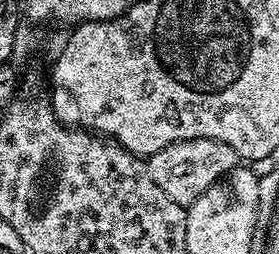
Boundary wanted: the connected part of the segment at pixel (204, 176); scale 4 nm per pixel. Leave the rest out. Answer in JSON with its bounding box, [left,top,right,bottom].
[148,139,240,207]

